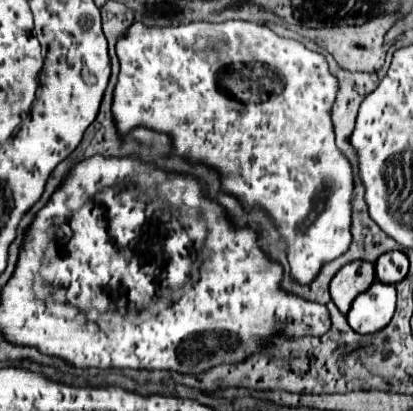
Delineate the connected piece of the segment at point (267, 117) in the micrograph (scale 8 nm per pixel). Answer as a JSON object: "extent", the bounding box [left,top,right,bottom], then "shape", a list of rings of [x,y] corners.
{"extent":[111,21,355,285],"shape":[[[135,21],[133,27],[129,27],[129,31],[125,31],[125,35],[121,35],[121,39],[117,41],[117,57],[121,63],[121,73],[119,73],[119,81],[113,89],[111,113],[113,113],[117,133],[121,137],[129,135],[137,127],[147,127],[157,133],[167,133],[173,141],[173,155],[182,155],[189,157],[193,162],[199,161],[209,167],[215,167],[221,177],[221,191],[223,193],[231,193],[233,197],[237,197],[245,211],[261,207],[265,211],[265,215],[269,219],[273,219],[275,229],[287,241],[287,261],[289,261],[291,277],[301,285],[309,285],[317,277],[317,271],[321,271],[321,267],[325,263],[329,263],[329,261],[345,255],[345,251],[349,251],[349,245],[353,241],[349,227],[351,227],[355,183],[353,183],[353,169],[351,169],[349,159],[335,145],[335,131],[333,131],[333,121],[331,121],[331,107],[333,107],[333,99],[337,95],[339,81],[329,71],[329,63],[321,53],[307,49],[301,41],[273,33],[267,25],[257,25],[251,21],[225,21],[225,23],[217,23],[217,25],[213,25],[213,23],[187,23],[187,25],[165,25],[165,27],[159,27],[159,25],[149,27],[141,21]]]}

